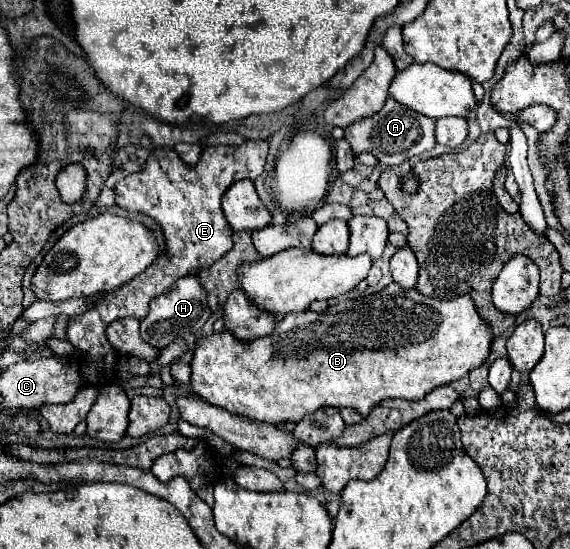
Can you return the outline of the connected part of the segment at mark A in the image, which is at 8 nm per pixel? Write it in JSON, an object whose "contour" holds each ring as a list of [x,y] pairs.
{"contour":[[[392,97],[386,99],[386,105],[370,119],[362,119],[346,129],[346,139],[352,145],[352,151],[358,155],[360,151],[372,151],[372,149],[410,149],[410,157],[426,153],[434,149],[436,135],[434,135],[434,119],[424,117],[422,113],[410,111],[408,107],[402,107]]]}

